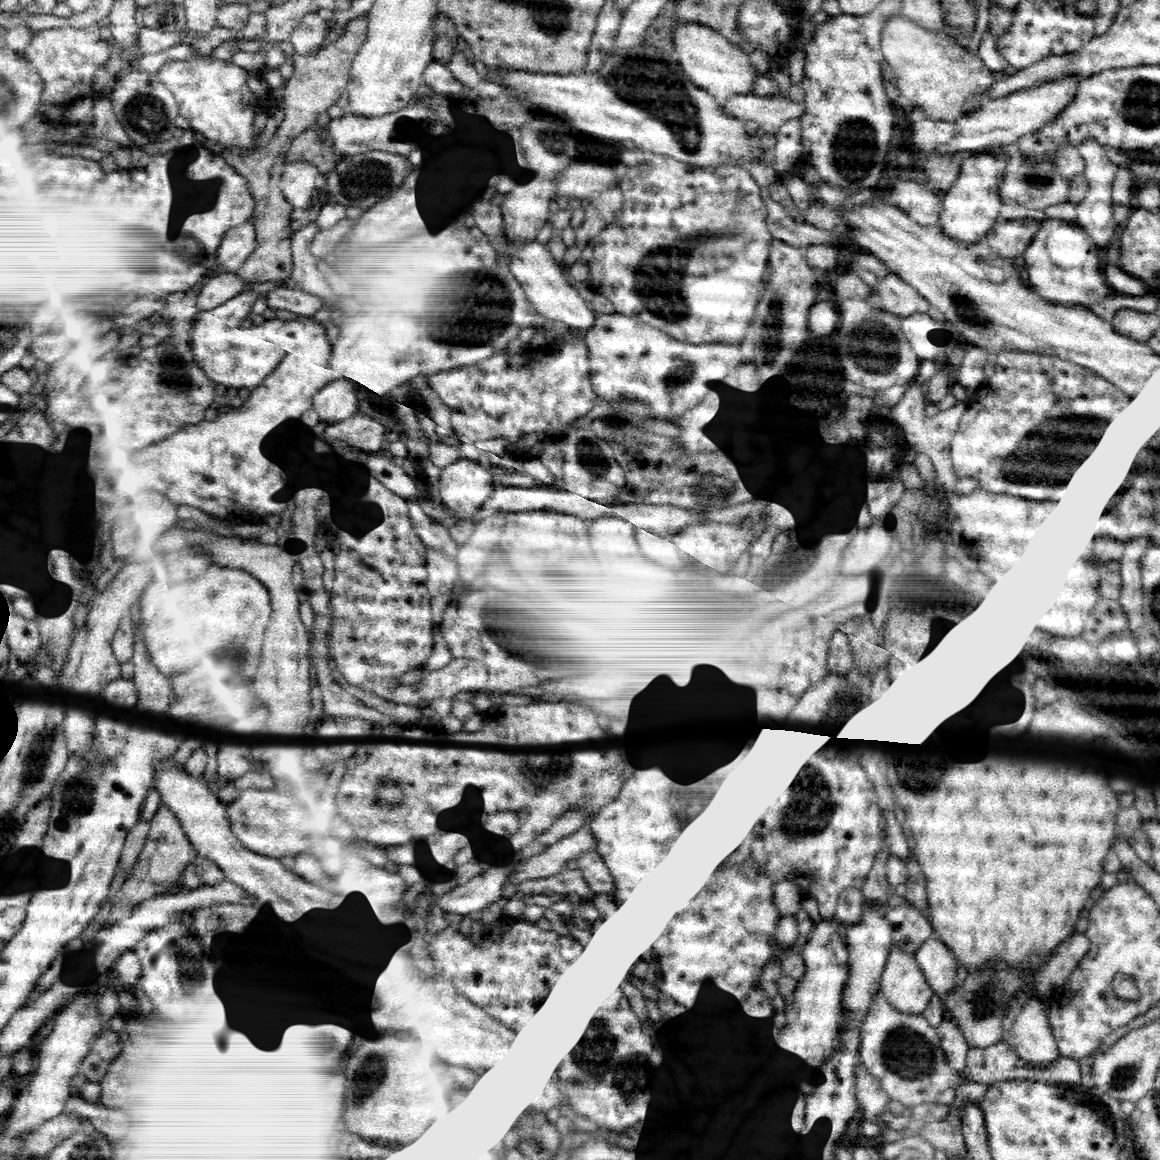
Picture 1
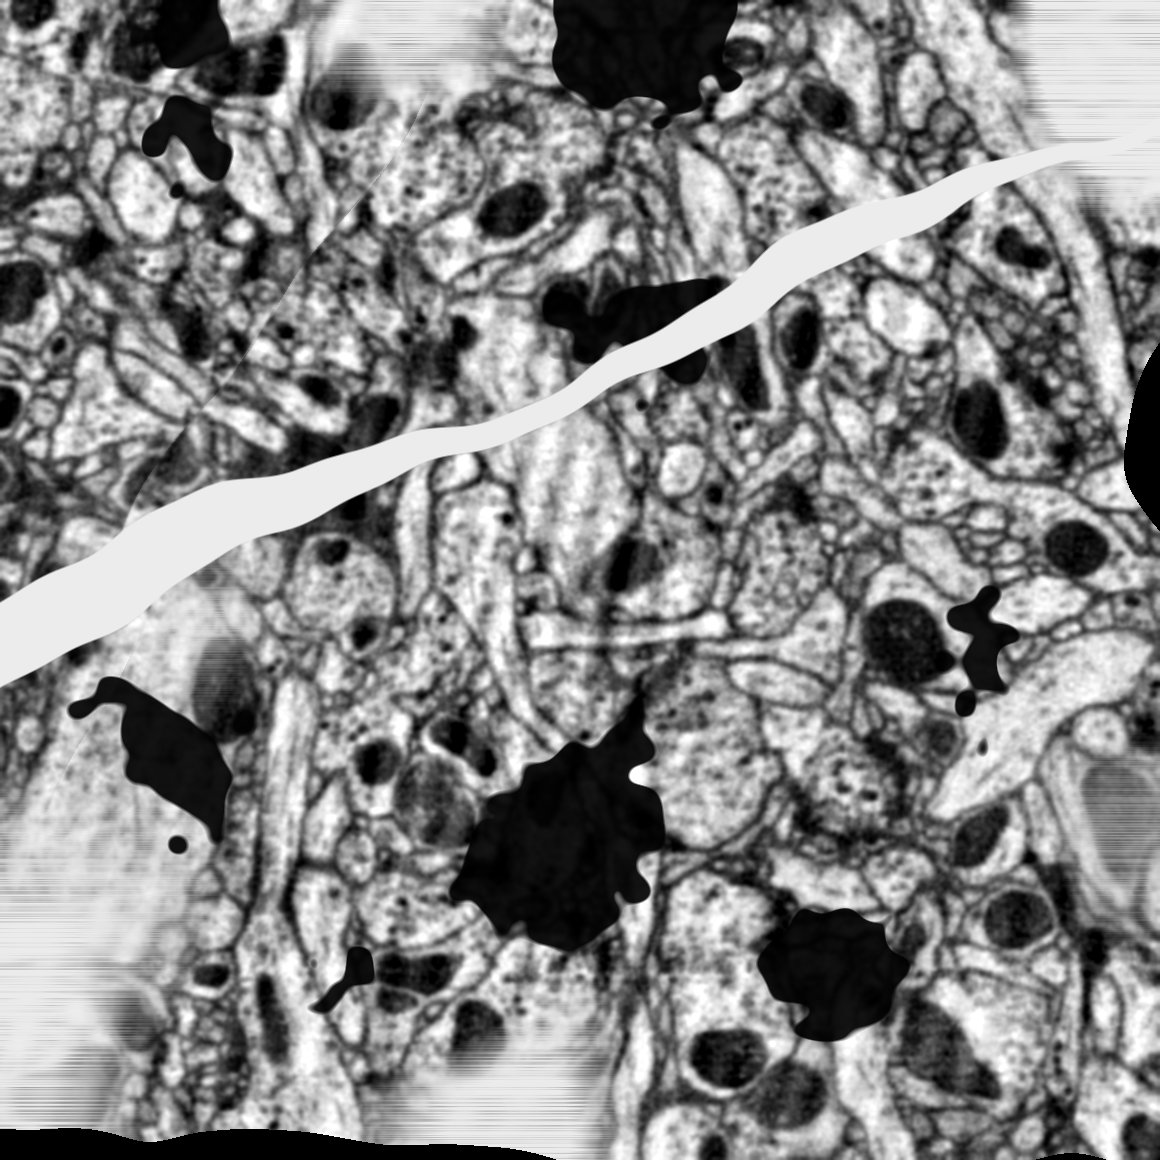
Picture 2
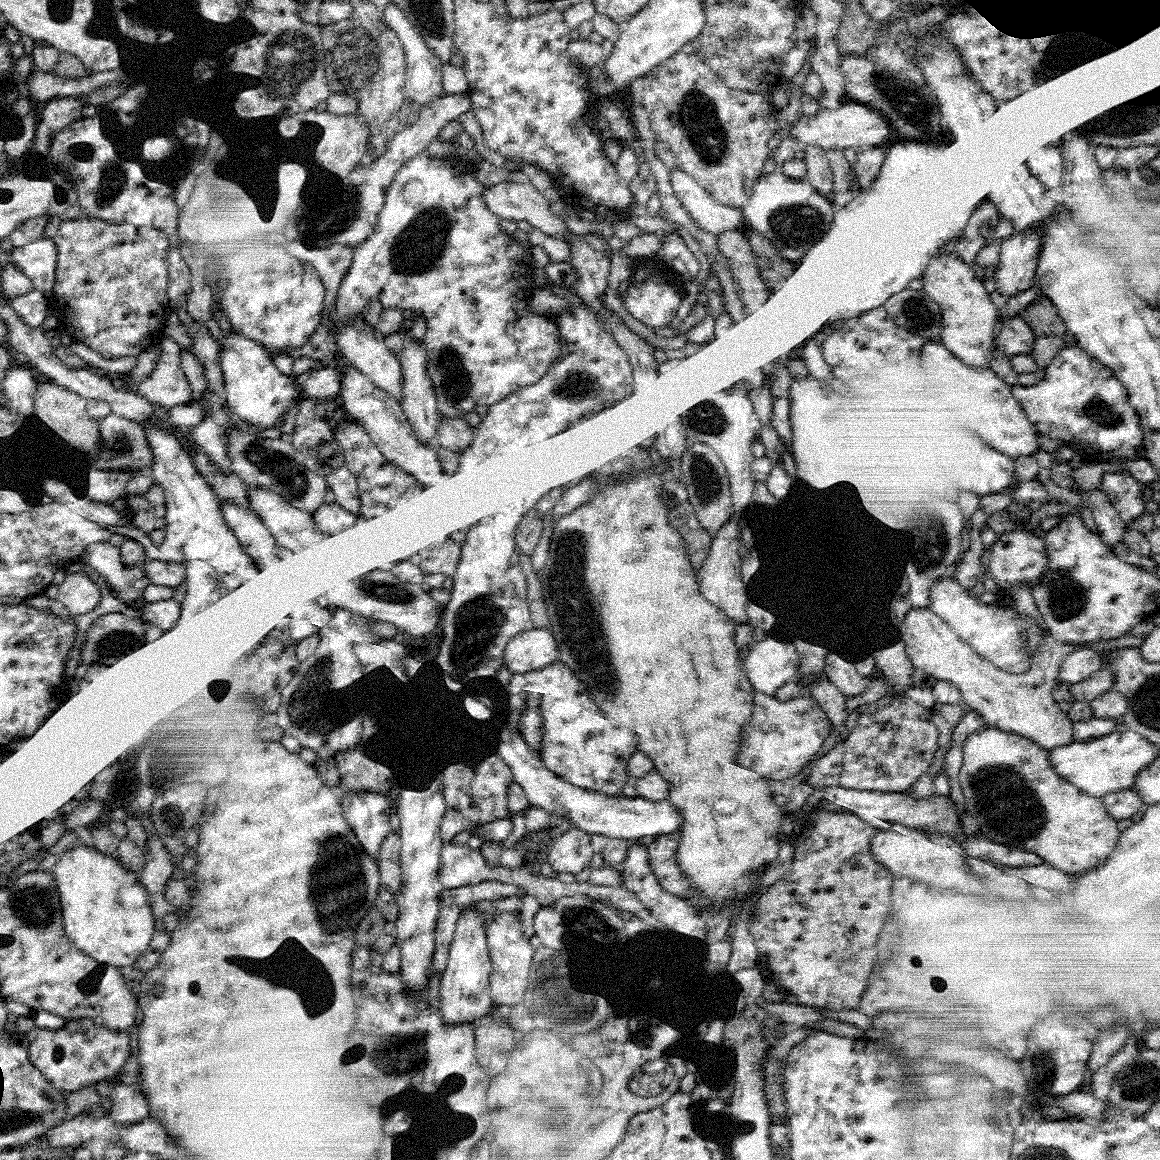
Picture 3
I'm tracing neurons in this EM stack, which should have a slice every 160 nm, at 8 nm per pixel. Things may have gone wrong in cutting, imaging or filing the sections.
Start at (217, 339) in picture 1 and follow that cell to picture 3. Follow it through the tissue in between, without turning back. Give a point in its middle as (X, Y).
(973, 467)

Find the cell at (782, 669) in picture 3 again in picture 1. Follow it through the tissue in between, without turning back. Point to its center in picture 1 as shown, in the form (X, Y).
(464, 487)

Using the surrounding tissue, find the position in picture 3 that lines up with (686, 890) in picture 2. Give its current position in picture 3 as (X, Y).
(804, 1044)

